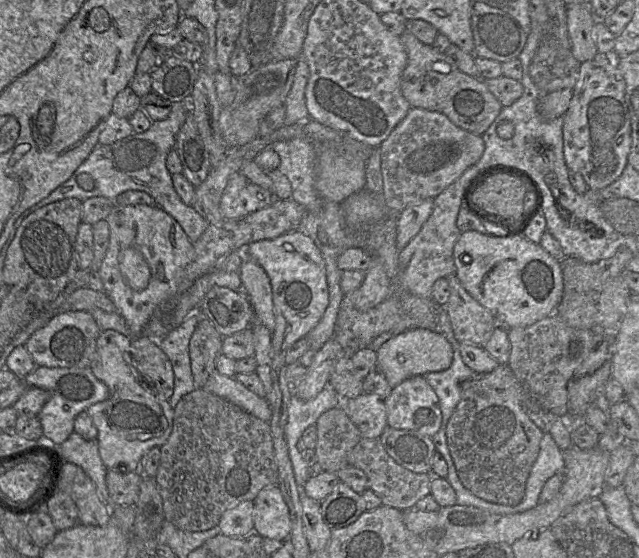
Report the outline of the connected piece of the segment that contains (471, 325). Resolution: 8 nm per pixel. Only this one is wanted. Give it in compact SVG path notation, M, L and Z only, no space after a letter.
M455 274L446 278L450 296L442 307L449 317L456 340L484 347L498 324L497 320L467 293Z

